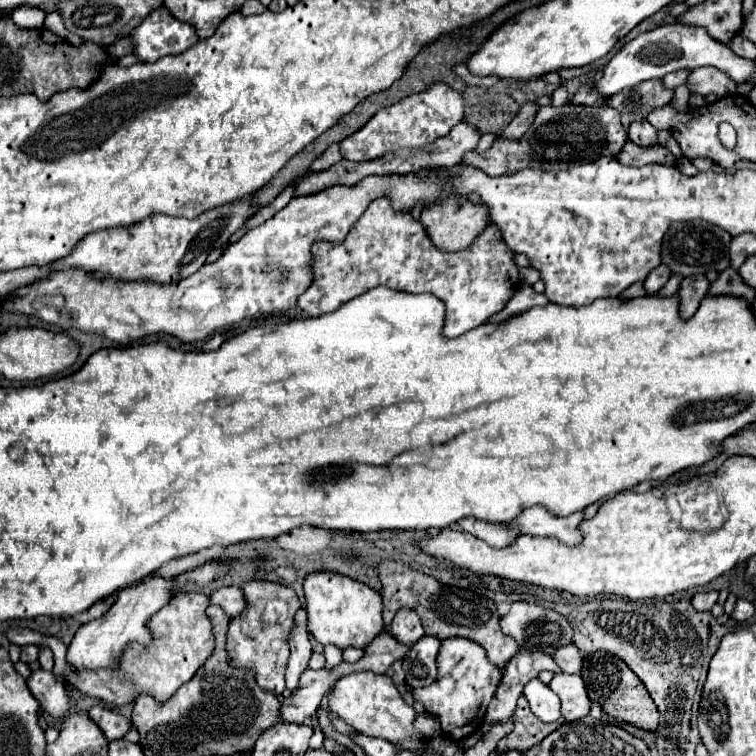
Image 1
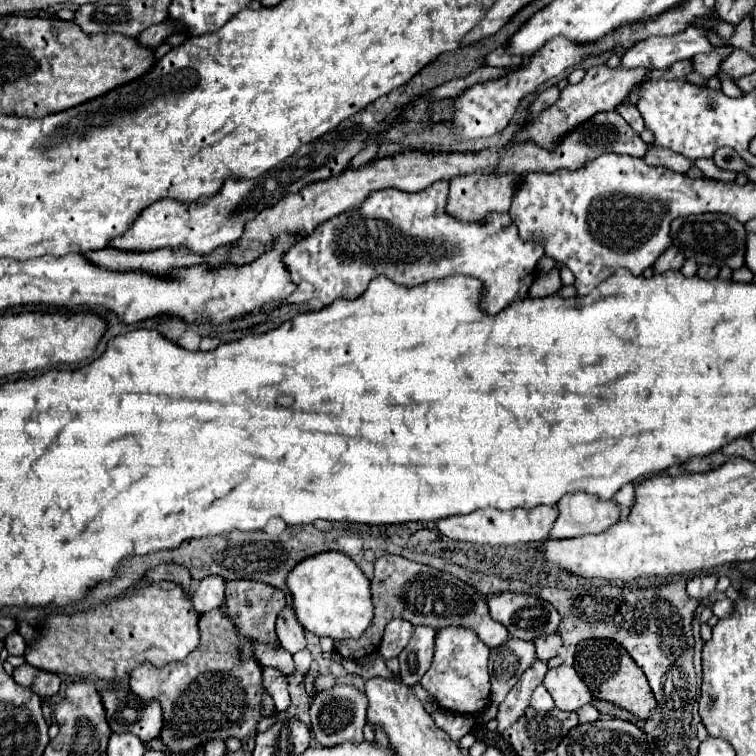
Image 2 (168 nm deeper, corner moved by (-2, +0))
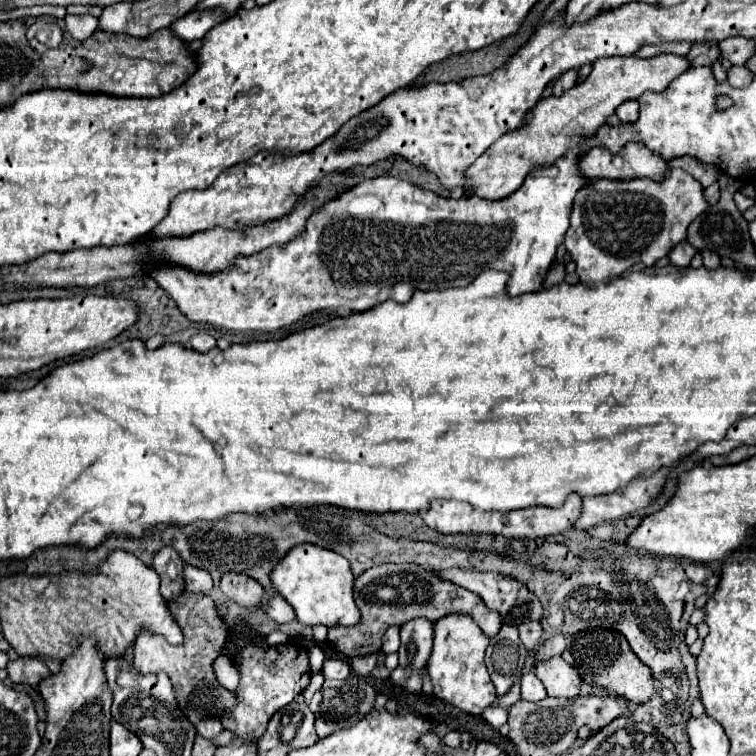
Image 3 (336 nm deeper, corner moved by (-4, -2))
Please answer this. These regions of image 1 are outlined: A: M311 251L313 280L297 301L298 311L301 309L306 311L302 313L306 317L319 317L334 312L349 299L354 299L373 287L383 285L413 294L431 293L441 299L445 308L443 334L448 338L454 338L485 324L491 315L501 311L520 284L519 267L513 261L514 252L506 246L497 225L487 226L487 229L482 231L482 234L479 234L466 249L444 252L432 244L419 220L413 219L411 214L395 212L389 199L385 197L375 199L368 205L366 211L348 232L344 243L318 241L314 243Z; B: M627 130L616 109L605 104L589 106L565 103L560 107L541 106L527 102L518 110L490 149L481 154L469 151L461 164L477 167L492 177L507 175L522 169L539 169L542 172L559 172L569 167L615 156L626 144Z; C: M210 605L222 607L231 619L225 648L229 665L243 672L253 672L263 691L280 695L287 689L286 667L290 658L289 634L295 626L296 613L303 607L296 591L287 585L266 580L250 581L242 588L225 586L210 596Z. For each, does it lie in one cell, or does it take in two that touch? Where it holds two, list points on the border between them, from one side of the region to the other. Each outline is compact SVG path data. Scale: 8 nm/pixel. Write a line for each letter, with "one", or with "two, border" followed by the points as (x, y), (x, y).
A: one
B: two, border (539, 107), (528, 129), (519, 138), (496, 140)
C: two, border (241, 588), (246, 608), (231, 620)

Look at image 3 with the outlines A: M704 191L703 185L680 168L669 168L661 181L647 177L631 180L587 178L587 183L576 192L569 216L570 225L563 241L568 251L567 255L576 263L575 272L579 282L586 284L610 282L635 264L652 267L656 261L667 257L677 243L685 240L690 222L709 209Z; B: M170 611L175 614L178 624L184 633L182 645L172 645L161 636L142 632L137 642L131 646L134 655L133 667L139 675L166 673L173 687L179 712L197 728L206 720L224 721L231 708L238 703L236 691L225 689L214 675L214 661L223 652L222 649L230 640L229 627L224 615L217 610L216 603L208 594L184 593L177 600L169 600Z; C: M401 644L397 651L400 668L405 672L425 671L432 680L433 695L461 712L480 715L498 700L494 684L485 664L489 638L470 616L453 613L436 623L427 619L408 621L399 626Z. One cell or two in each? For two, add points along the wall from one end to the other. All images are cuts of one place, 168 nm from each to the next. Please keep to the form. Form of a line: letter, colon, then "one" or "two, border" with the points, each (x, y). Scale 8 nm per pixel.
A: one
B: one
C: two, border (433, 623), (432, 648), (424, 670)

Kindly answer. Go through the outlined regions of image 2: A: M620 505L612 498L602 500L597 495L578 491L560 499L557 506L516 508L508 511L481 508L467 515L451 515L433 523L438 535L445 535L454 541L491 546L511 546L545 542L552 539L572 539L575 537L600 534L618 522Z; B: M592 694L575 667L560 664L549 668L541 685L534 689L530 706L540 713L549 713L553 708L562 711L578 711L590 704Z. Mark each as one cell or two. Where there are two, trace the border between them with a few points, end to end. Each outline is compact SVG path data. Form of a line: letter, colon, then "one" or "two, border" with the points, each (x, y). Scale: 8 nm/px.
A: two, border (557, 506), (558, 514), (549, 532), (551, 537)
B: two, border (541, 685), (551, 696), (555, 707)

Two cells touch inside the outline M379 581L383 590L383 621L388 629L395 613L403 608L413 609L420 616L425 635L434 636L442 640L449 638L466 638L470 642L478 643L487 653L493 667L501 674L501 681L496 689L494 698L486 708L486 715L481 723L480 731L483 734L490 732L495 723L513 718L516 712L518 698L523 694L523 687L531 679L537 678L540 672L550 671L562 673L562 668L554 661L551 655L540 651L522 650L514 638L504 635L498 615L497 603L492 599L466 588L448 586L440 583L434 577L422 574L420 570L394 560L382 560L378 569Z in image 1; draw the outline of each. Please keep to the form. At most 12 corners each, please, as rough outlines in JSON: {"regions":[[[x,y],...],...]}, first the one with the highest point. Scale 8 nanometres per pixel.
{"regions":[[[394,560],[383,621],[413,609],[425,635],[478,643],[503,674],[520,650],[497,603]],[[520,648],[501,674],[480,731],[513,718],[523,687],[562,668],[546,652]]]}

